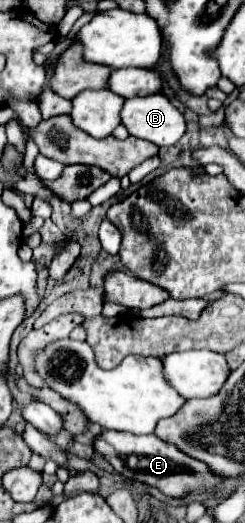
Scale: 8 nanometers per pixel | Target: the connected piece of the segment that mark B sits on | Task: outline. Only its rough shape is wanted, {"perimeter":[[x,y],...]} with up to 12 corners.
{"perimeter":[[163,94],[125,100],[131,136],[161,148],[185,134],[183,114]]}

